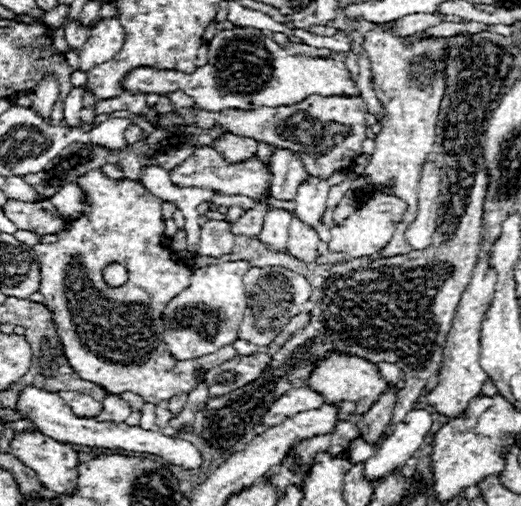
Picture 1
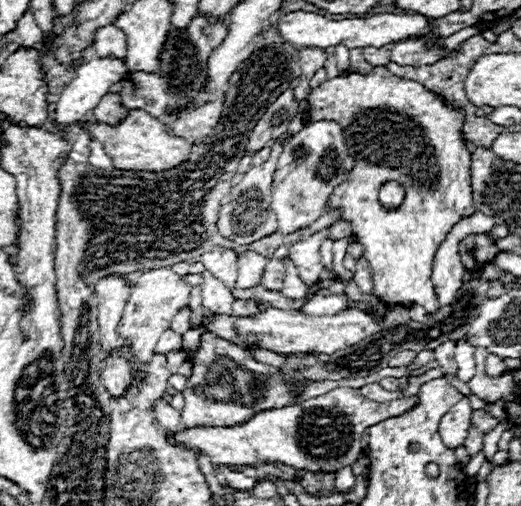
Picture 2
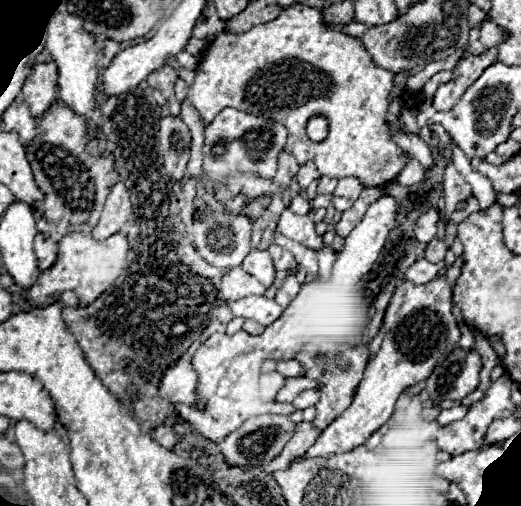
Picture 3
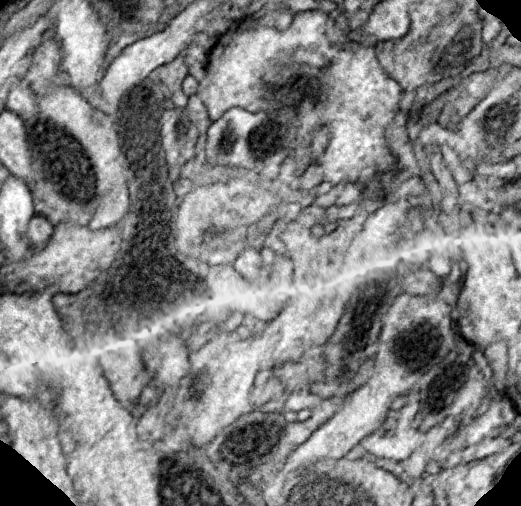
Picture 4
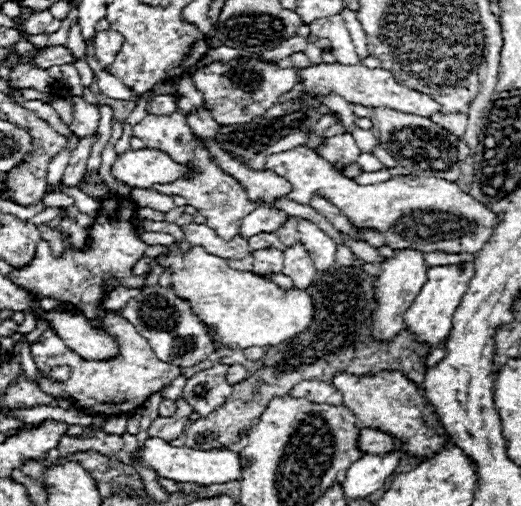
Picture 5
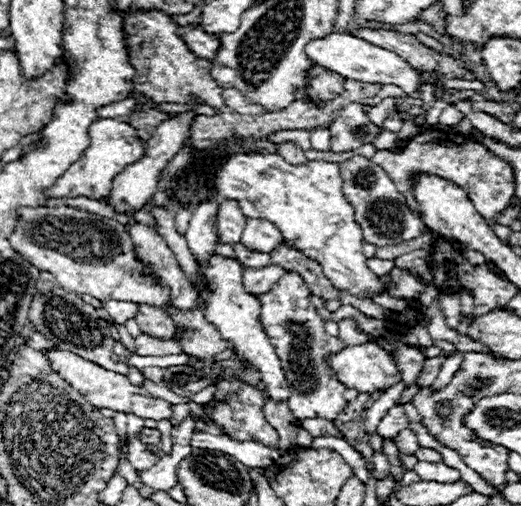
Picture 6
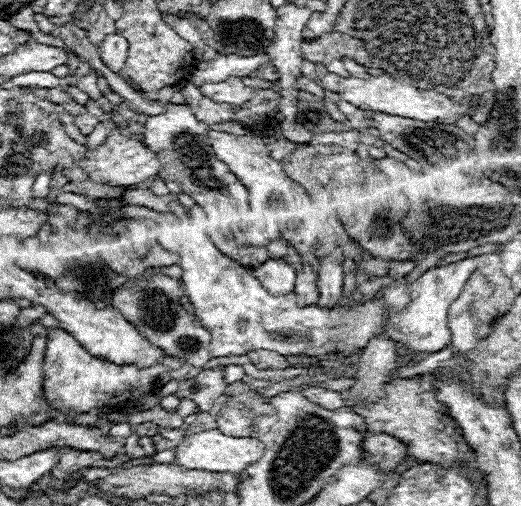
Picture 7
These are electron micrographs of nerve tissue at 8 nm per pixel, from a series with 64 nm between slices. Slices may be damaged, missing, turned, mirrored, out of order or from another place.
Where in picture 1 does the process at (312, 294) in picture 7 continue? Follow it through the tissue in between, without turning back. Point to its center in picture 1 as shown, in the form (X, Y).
(303, 243)

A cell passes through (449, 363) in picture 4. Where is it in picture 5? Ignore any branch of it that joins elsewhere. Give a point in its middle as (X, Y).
(253, 20)

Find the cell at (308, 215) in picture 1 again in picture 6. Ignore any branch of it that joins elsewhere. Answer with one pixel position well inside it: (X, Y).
(200, 234)

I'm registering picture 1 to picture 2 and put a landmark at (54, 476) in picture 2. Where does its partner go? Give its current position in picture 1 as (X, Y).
(503, 81)

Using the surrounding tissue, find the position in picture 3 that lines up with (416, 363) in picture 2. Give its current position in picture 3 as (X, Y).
(442, 214)

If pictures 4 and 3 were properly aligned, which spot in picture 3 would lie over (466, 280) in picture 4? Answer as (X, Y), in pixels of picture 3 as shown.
(462, 266)

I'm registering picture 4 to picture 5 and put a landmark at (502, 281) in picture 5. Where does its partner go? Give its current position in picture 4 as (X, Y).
(96, 425)

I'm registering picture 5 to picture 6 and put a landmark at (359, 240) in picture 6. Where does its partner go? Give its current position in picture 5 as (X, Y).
(173, 285)

